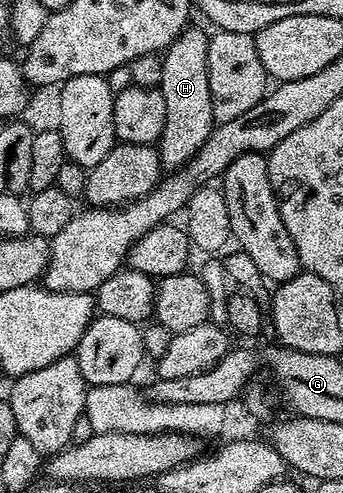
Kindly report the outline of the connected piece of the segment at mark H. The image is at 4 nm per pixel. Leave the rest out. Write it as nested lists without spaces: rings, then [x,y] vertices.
[[[183,29],[162,53],[162,79],[158,86],[166,103],[166,127],[158,142],[160,164],[165,170],[175,171],[185,165],[206,143],[214,128],[210,78],[207,74],[207,45],[209,34],[200,29]]]

